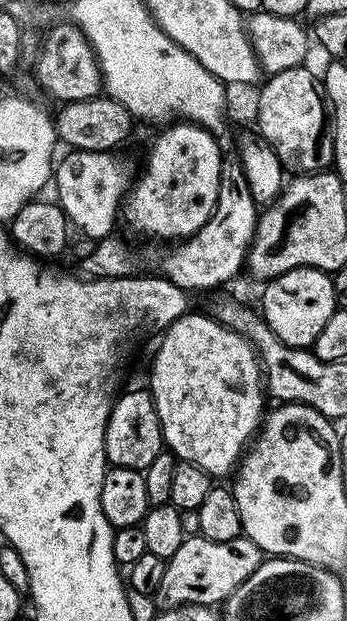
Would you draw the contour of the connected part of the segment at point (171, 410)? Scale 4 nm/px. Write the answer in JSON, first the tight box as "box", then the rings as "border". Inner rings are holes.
{"box":[149,311,265,478],"border":[[[188,311],[186,316],[174,320],[167,329],[158,337],[159,349],[155,352],[155,357],[151,360],[151,385],[149,391],[152,400],[155,401],[155,409],[159,415],[159,425],[163,431],[163,443],[180,461],[201,466],[212,478],[219,476],[230,477],[234,473],[238,463],[243,459],[243,453],[247,451],[254,435],[259,431],[259,425],[265,415],[263,408],[263,396],[265,400],[265,380],[261,375],[261,361],[255,351],[255,347],[250,344],[241,334],[237,334],[232,328],[224,328],[219,324],[214,316]]]}

